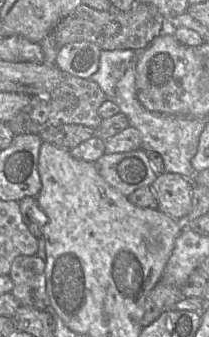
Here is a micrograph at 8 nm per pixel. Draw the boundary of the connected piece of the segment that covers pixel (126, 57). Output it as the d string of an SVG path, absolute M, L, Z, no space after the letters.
M131 49L101 50L99 68L89 79L99 85L108 99L115 96L116 85L134 59L135 53Z

